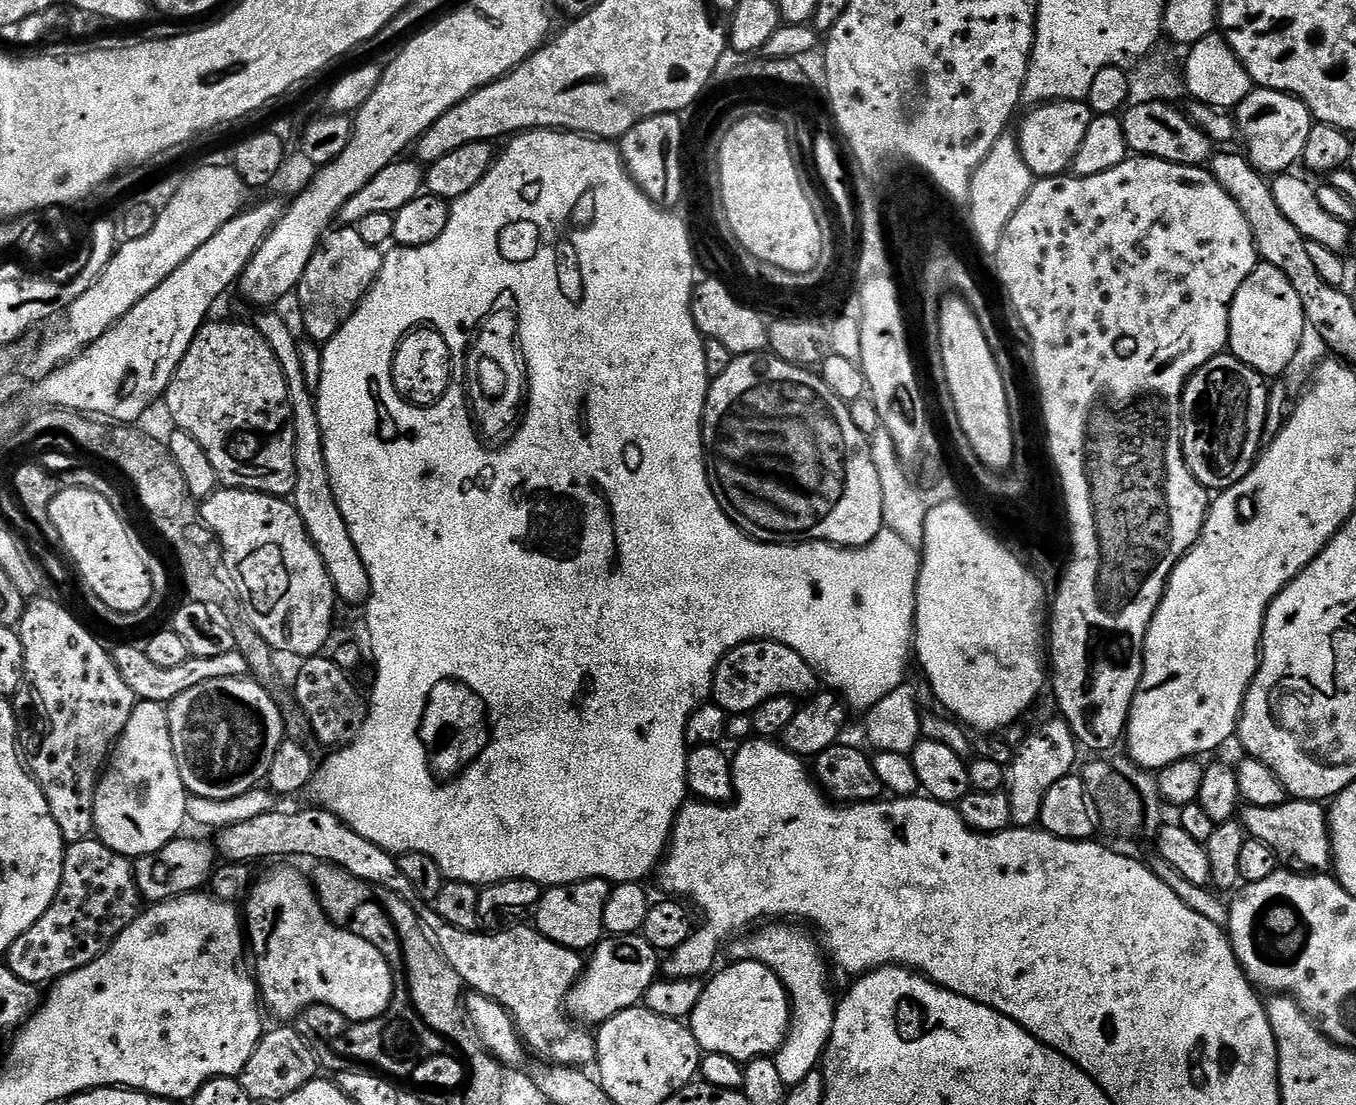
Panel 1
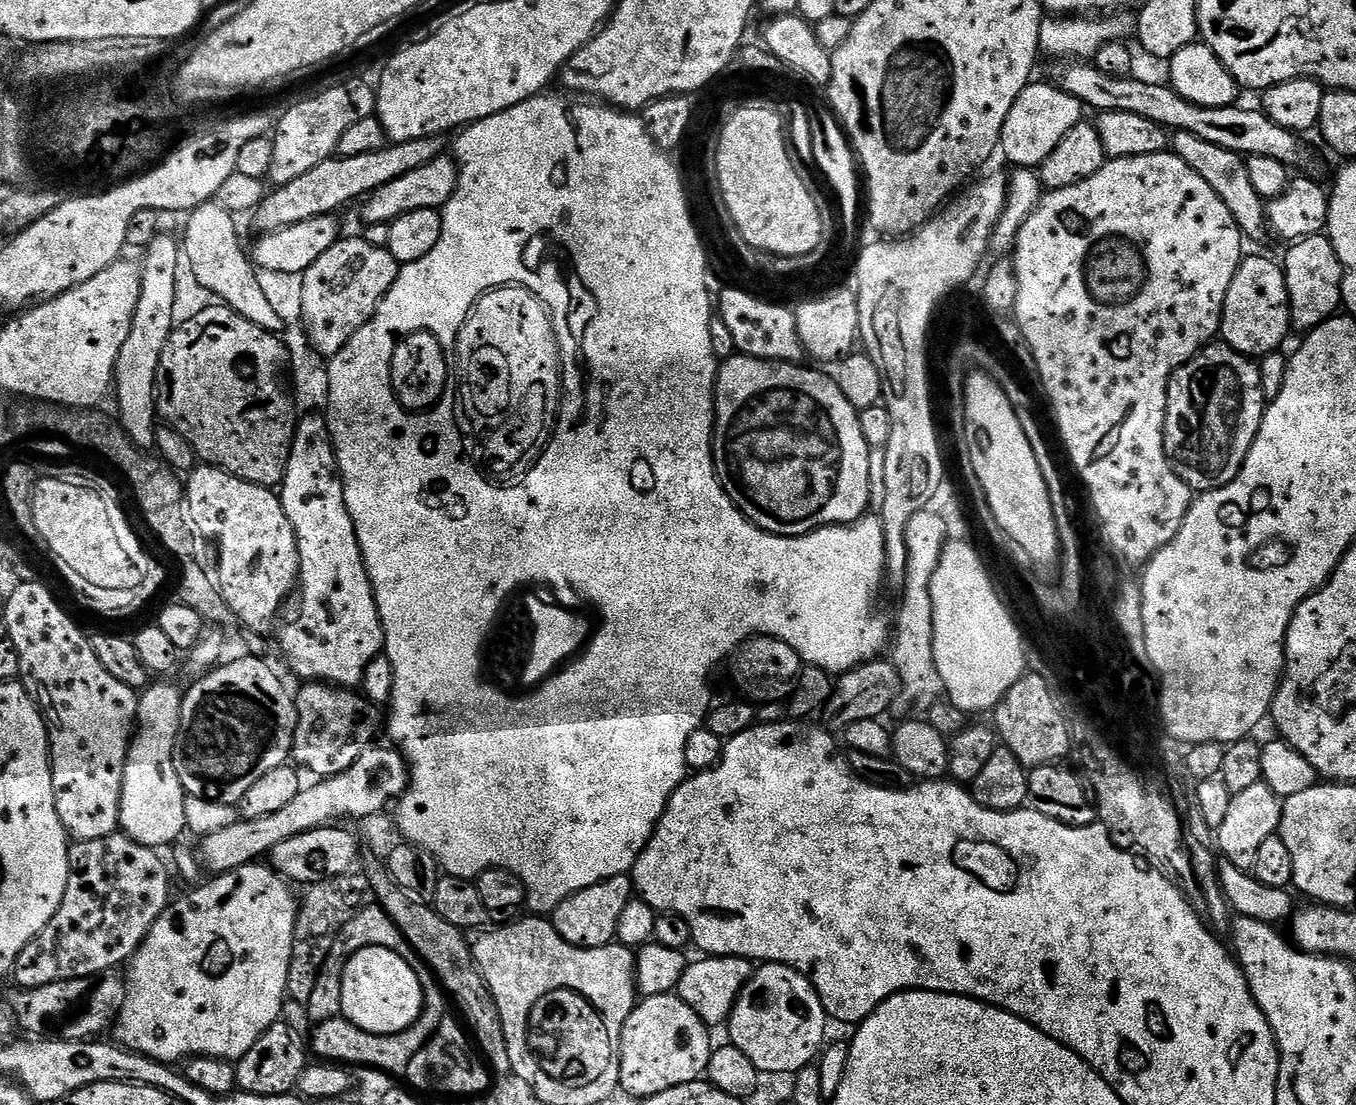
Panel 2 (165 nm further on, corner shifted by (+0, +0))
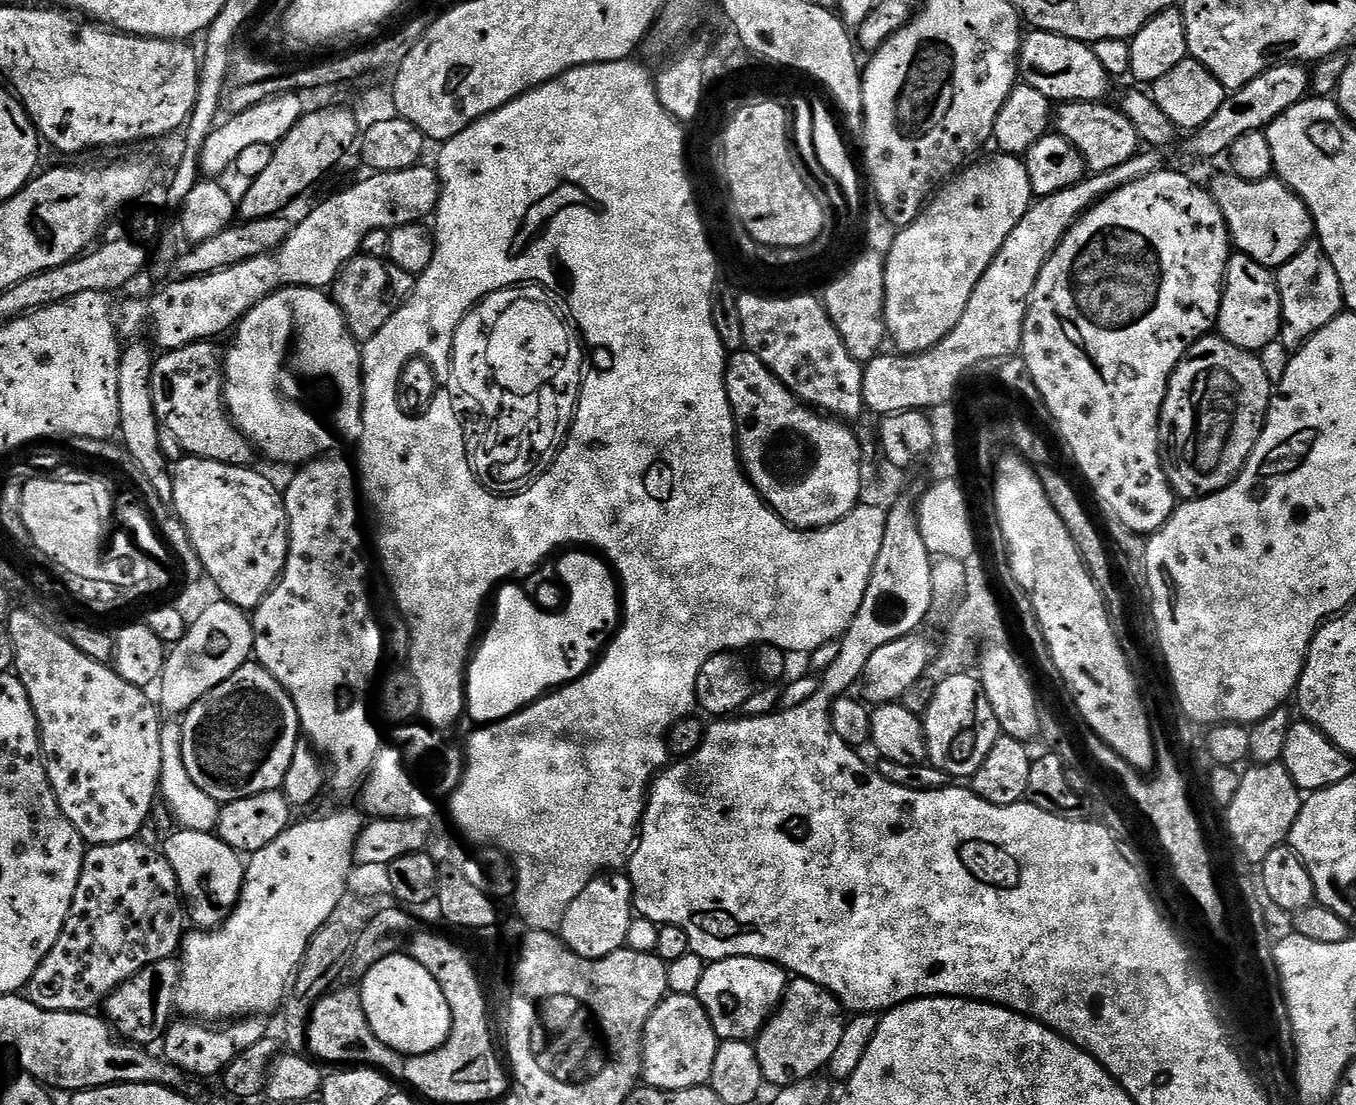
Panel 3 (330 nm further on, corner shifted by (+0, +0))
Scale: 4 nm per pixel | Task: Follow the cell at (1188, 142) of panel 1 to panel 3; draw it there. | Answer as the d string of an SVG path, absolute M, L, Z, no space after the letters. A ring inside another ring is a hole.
M1108 102L1061 103L1054 112L1054 128L1059 136L1076 147L1078 154L1082 154L1084 167L1092 174L1114 170L1114 166L1130 162L1142 148L1138 130L1134 130L1134 122L1130 122L1130 118L1126 118L1119 107L1112 105L1111 108Z

